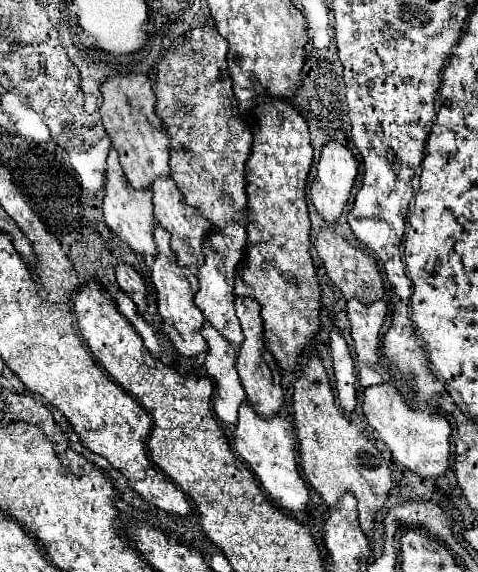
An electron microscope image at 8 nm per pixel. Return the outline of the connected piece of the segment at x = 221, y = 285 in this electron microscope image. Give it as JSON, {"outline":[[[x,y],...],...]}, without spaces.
{"outline":[[[229,222],[227,226],[221,228],[221,234],[209,234],[203,242],[203,266],[197,268],[197,280],[199,280],[199,292],[195,294],[195,304],[201,308],[203,316],[209,320],[211,326],[215,326],[233,346],[239,346],[243,342],[241,326],[235,316],[233,308],[233,278],[237,264],[243,256],[243,246],[247,240],[247,232],[241,224]]]}

